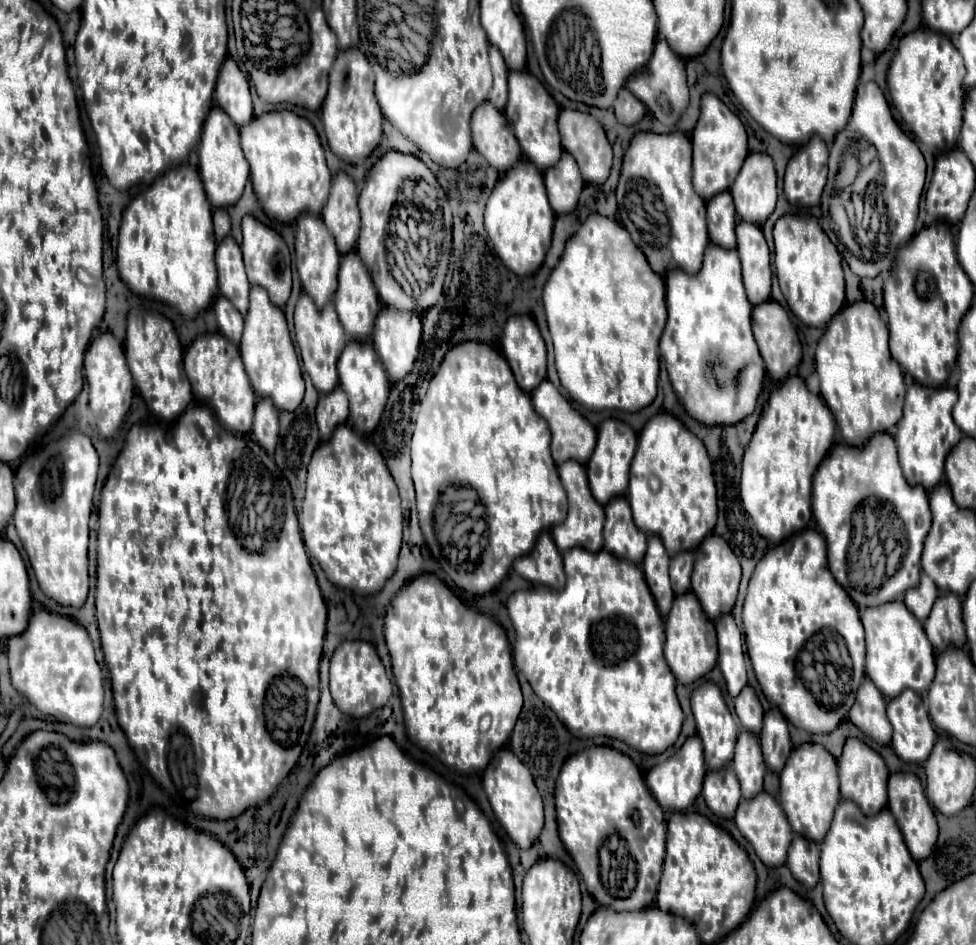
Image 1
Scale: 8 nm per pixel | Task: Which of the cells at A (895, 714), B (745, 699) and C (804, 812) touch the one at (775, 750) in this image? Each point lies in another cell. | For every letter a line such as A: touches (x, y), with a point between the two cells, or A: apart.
A: apart
B: touches (761, 723)
C: touches (786, 760)

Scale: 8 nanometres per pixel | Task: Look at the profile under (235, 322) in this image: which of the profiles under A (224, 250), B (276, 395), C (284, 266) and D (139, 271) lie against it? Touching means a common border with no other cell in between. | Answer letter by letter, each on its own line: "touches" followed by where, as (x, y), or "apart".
A: touches (232, 303)
B: touches (242, 329)
C: apart
D: touches (213, 299)

